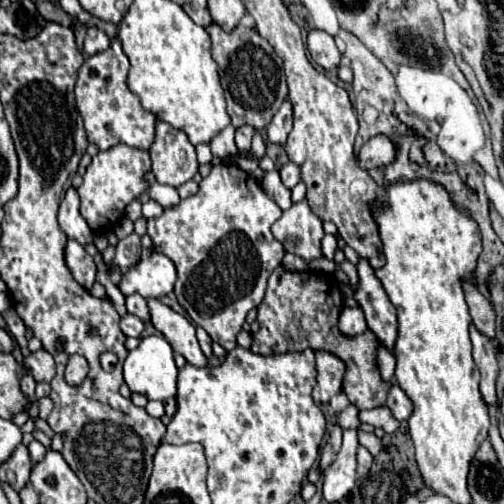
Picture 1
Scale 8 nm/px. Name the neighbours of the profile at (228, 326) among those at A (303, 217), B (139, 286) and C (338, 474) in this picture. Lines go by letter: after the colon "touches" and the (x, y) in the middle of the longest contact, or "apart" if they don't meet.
A: touches (274, 236)
B: touches (173, 264)
C: apart

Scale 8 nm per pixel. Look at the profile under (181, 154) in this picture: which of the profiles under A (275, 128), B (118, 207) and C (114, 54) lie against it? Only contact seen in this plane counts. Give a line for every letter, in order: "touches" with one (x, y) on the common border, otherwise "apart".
A: apart
B: touches (150, 159)
C: touches (153, 135)

